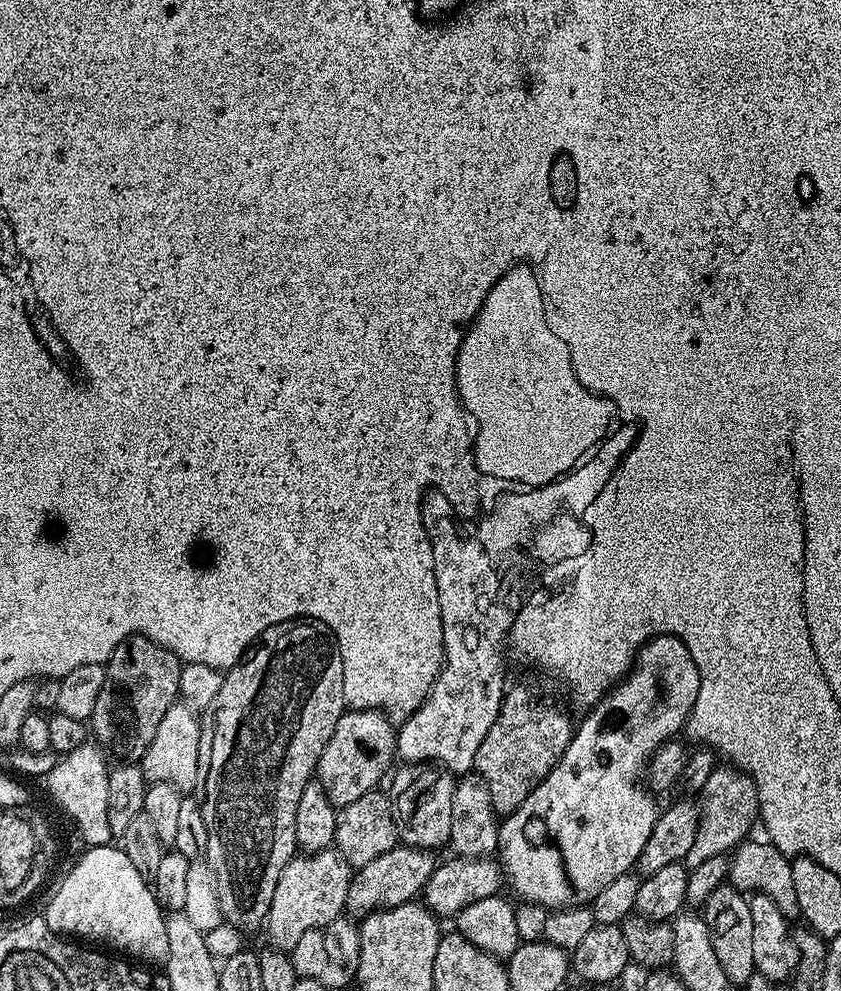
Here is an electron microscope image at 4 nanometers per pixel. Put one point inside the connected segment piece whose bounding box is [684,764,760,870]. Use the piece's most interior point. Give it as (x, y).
(729, 808)

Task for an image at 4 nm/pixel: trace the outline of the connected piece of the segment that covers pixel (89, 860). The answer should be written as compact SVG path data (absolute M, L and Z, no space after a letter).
M89 847L87 851L55 885L56 893L42 909L46 926L68 938L79 938L84 942L97 940L105 944L100 946L129 961L144 966L163 965L170 954L170 942L166 938L166 912L156 900L151 883L144 880L138 870L134 870L123 848Z

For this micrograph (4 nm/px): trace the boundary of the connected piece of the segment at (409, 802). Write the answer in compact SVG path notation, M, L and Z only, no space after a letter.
M404 762L399 766L391 773L392 785L386 788L399 843L429 850L445 847L450 841L450 810L457 786L453 773L436 762Z

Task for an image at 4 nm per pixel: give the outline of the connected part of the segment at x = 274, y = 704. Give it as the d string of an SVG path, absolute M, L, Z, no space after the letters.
M307 618L266 628L255 647L224 672L222 690L208 703L212 737L206 740L206 784L201 805L208 835L206 859L215 870L225 921L240 931L250 932L267 919L278 877L298 852L294 814L298 814L302 790L313 779L322 750L326 750L326 742L330 742L330 734L334 734L334 726L345 710L342 658L332 631L321 620Z

